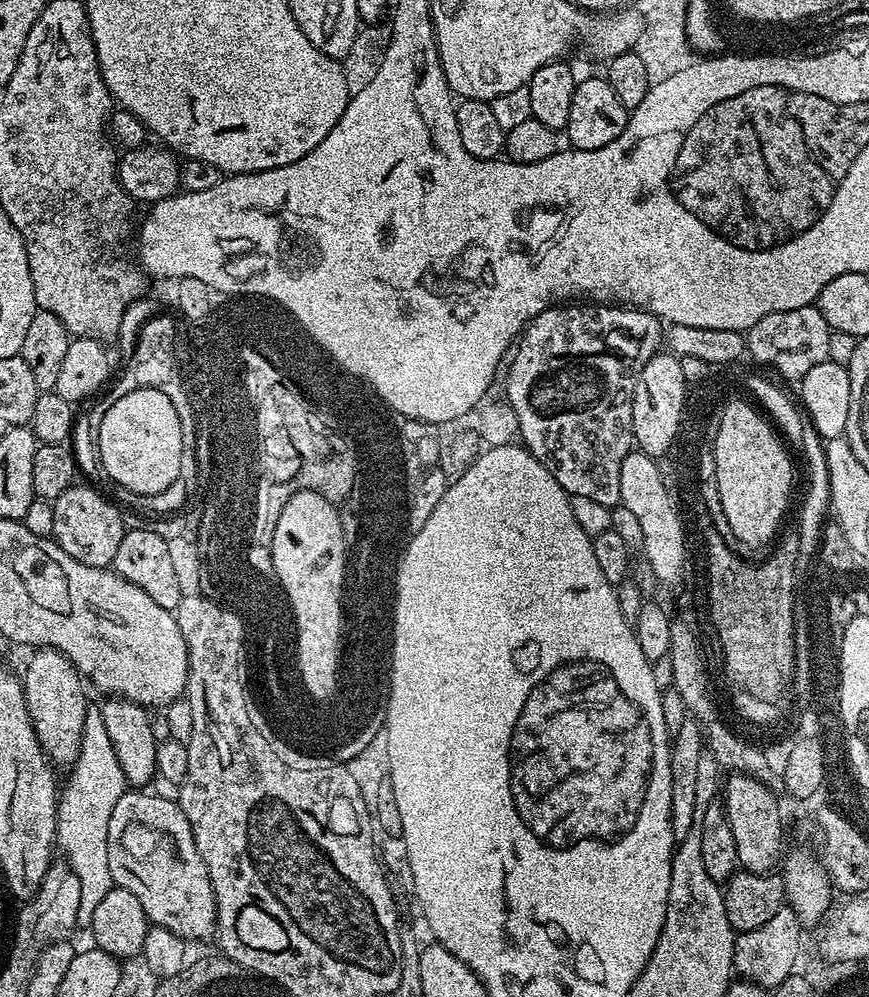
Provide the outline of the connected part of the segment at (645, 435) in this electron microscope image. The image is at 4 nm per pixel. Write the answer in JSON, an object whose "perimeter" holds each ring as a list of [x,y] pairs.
{"perimeter":[[[661,350],[646,362],[646,366],[642,366],[632,403],[632,439],[639,451],[658,453],[668,447],[672,433],[684,420],[684,388],[686,381],[680,357],[673,356],[671,352]]]}

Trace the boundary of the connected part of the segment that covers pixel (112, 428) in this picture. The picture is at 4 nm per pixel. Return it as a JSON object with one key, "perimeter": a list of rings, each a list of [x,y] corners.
{"perimeter":[[[139,388],[125,396],[116,396],[112,405],[104,408],[104,416],[100,420],[98,429],[98,443],[100,445],[100,463],[103,471],[121,489],[136,492],[138,495],[158,494],[165,490],[175,479],[182,466],[182,426],[179,424],[178,414],[157,388]]]}

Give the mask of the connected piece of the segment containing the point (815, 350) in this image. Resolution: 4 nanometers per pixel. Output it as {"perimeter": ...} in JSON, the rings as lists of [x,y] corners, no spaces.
{"perimeter":[[[809,306],[798,310],[782,310],[774,314],[766,314],[746,332],[746,352],[760,364],[773,368],[784,380],[798,382],[810,369],[828,359],[830,336],[832,329],[828,327],[826,318],[822,318],[819,308]]]}

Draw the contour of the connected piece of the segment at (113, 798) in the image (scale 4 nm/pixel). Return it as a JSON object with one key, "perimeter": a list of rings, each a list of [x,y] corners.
{"perimeter":[[[89,711],[82,730],[82,746],[75,764],[71,765],[68,785],[63,785],[56,809],[56,844],[64,851],[63,859],[81,882],[81,905],[77,922],[80,926],[91,925],[92,915],[102,898],[113,888],[110,874],[110,858],[106,858],[106,838],[110,826],[110,813],[118,798],[126,791],[126,781],[114,746],[106,735],[106,726],[99,711]]]}

